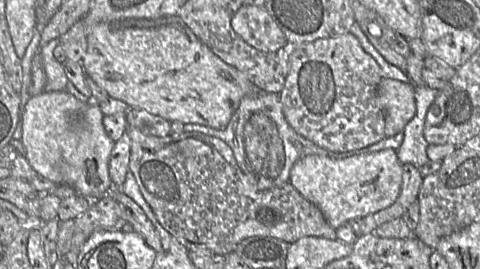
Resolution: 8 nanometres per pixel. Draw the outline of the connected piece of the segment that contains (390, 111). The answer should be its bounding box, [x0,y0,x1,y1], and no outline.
[377,78,416,136]

